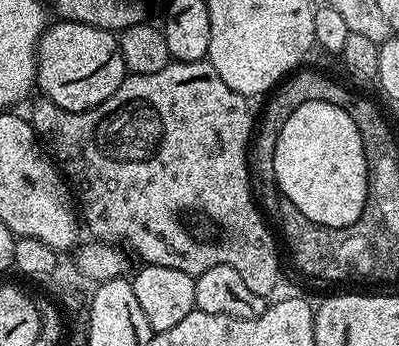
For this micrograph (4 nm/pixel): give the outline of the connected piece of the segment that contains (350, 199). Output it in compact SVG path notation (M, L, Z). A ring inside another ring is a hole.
M329 103L299 108L299 114L293 111L290 120L275 139L279 146L279 158L275 158L279 182L311 214L311 219L341 228L363 206L363 154L359 154L359 134L355 134L351 118L339 114L339 108Z

